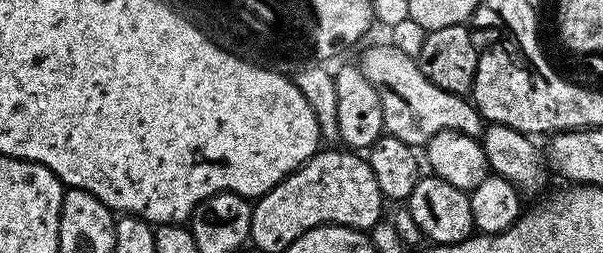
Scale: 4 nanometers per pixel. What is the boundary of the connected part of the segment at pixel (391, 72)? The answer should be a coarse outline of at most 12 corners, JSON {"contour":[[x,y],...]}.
{"contour":[[391,44],[360,69],[389,137],[422,148],[436,132],[473,138],[473,101],[432,84]]}

